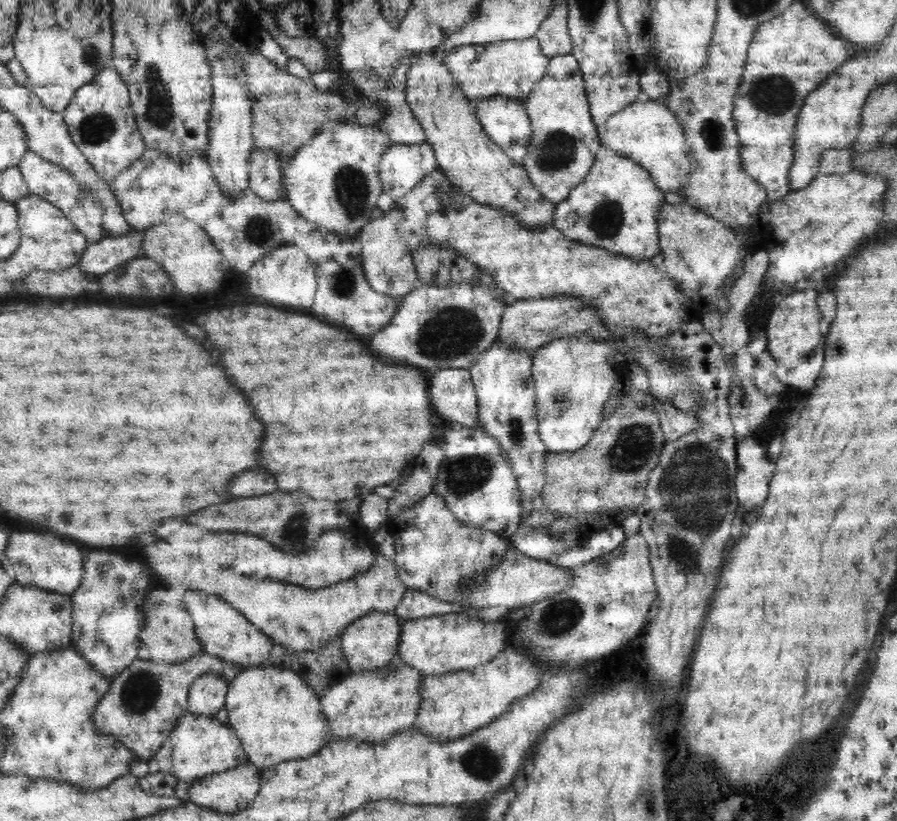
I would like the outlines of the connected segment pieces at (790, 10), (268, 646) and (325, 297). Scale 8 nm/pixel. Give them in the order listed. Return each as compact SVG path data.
M792 2L782 14L768 20L767 22L762 22L756 28L754 32L754 38L750 43L750 48L747 54L746 66L743 72L743 77L741 84L738 87L735 99L734 99L734 110L733 119L735 122L735 129L738 133L738 138L740 141L740 161L742 161L742 167L744 171L748 173L758 184L764 188L767 192L767 205L772 206L773 203L780 200L782 196L786 196L790 192L790 168L792 168L792 162L794 162L794 126L796 126L796 120L798 120L798 114L806 97L818 88L833 73L839 66L842 66L843 62L846 62L850 58L850 52L848 46L846 46L846 40L836 34L836 32L827 24L822 18L814 17L810 14L806 7L800 2Z
M192 592L186 596L186 608L196 624L196 634L204 644L204 651L210 656L217 656L227 664L258 667L268 663L272 652L272 640L254 628L248 618L244 618L236 608L232 608L222 597L210 596L204 592Z
M361 255L340 262L334 259L315 264L317 276L316 298L312 314L336 328L346 328L358 336L374 336L394 318L397 309L396 299L388 293L375 292L368 283Z

